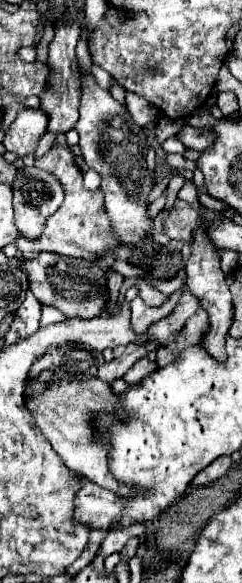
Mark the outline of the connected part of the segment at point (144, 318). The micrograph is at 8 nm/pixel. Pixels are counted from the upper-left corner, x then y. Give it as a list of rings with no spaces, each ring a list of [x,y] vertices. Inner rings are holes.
[[[183,288],[177,290],[175,294],[171,294],[171,298],[169,298],[167,302],[163,302],[161,306],[155,306],[155,308],[147,306],[147,304],[137,296],[137,298],[131,302],[131,328],[133,328],[133,332],[135,332],[135,334],[145,334],[145,332],[147,332],[147,326],[151,326],[153,322],[157,322],[161,316],[165,318],[165,316],[171,312],[173,304],[177,304],[177,300],[181,298],[181,292],[183,292]]]

